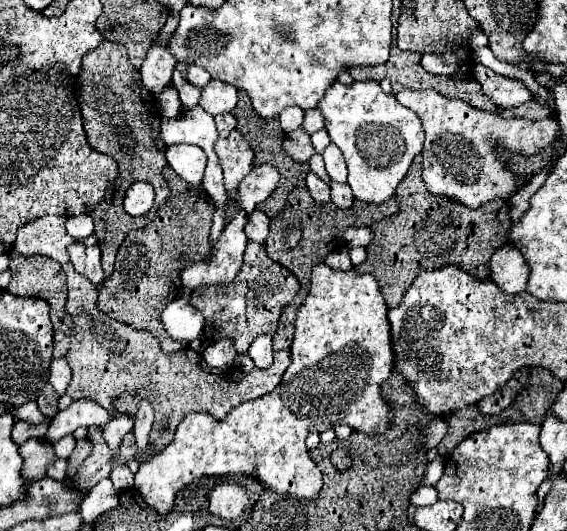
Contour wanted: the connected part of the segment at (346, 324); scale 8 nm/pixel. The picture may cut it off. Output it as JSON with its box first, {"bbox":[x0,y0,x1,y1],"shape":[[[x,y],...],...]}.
{"bbox":[134,263,394,513],"shape":[[[320,263],[312,269],[310,293],[294,321],[294,341],[290,347],[292,363],[286,369],[280,385],[254,401],[244,401],[234,407],[222,421],[210,413],[188,413],[176,427],[174,441],[164,447],[152,461],[142,463],[134,485],[144,495],[148,505],[158,513],[168,513],[176,493],[188,483],[202,477],[222,477],[244,473],[258,479],[274,493],[286,493],[298,499],[316,499],[322,489],[322,473],[310,459],[304,445],[308,433],[322,433],[336,425],[348,425],[366,435],[382,435],[390,431],[394,409],[382,397],[382,383],[394,369],[394,349],[388,323],[388,305],[376,277],[360,275],[354,269],[336,271]]]}

